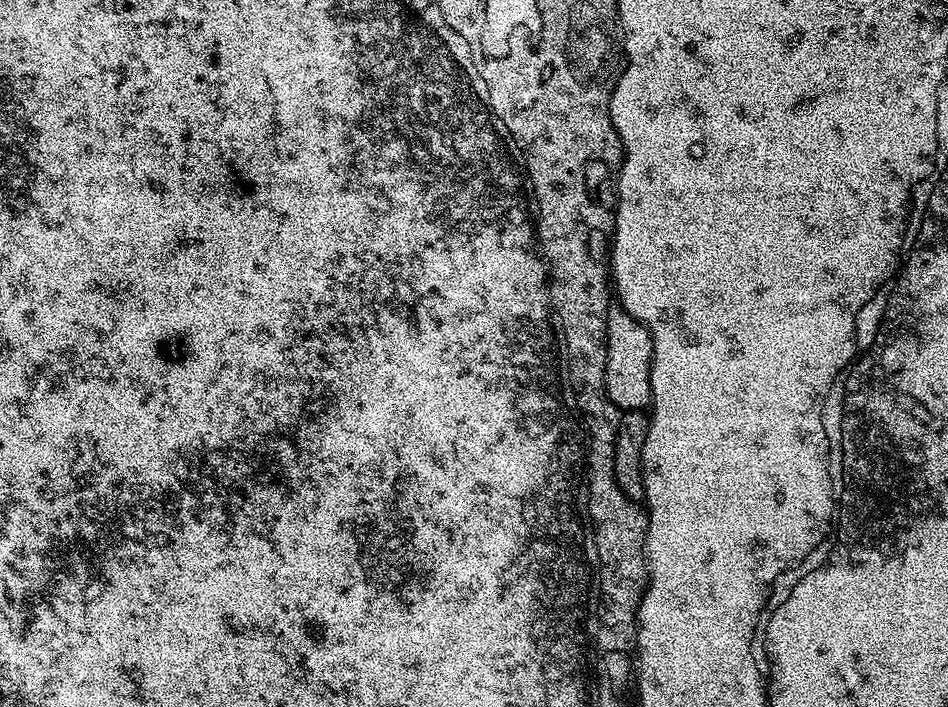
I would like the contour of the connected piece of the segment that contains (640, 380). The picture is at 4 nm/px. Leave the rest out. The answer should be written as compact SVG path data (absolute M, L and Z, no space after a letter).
M609 307L606 318L606 374L604 385L610 402L621 412L638 412L647 409L652 402L652 335L648 327L638 322L622 307Z

